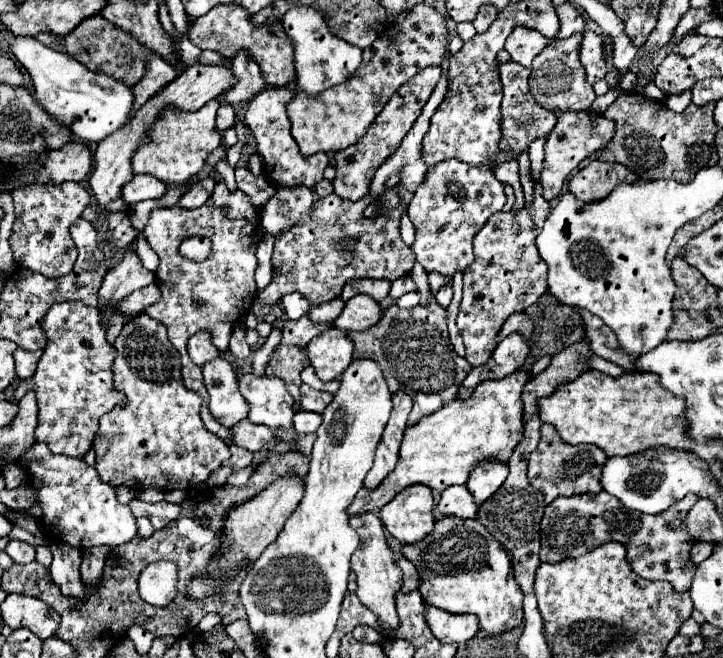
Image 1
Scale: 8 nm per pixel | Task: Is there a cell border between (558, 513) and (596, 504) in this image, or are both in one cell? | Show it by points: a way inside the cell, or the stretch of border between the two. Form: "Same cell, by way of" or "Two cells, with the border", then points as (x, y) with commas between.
Same cell, by way of (562, 511)

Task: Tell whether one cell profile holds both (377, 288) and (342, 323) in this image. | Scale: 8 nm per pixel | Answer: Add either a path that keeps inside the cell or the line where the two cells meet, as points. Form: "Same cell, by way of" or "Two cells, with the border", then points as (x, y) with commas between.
Two cells, with the border (346, 302), (349, 299), (355, 297), (355, 295), (360, 294), (370, 295), (371, 297), (373, 297), (373, 299), (376, 299), (379, 302)

